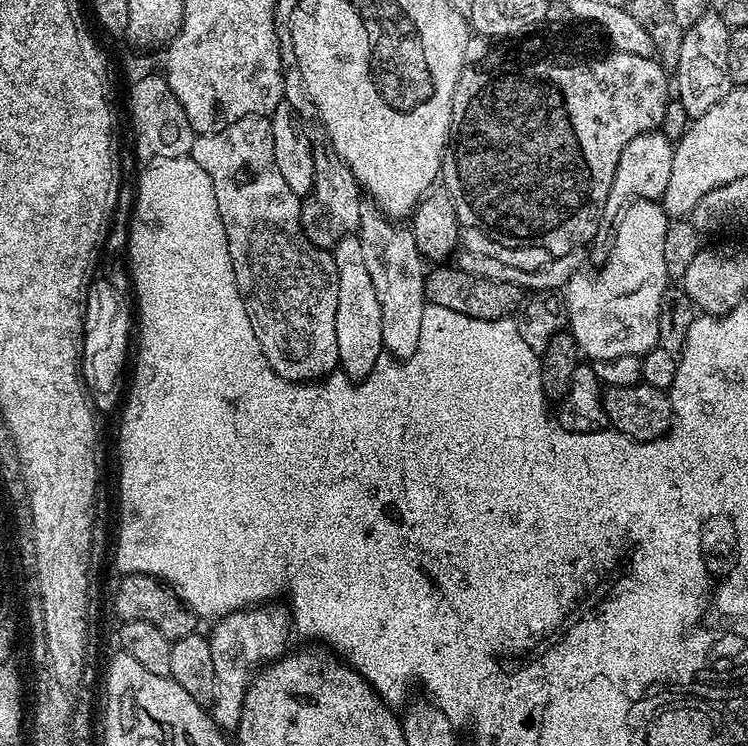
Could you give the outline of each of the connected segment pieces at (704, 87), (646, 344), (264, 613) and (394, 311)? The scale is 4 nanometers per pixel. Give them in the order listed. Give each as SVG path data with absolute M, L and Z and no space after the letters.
M710 10L694 26L686 29L682 38L680 61L674 70L674 80L680 83L680 100L692 104L688 108L689 117L695 118L706 114L706 110L727 94L732 84L730 78L730 38L732 33L724 17L715 10Z
M633 200L615 225L612 249L598 268L600 276L591 276L587 270L581 270L562 289L564 307L568 310L567 327L576 339L576 347L589 361L622 358L623 355L643 357L645 352L659 345L660 307L664 292L670 286L664 253L669 223L670 217L657 201Z
M260 606L257 608L240 609L239 612L229 613L223 620L217 621L212 632L207 633L208 645L210 646L210 658L214 658L214 698L210 708L212 720L217 728L221 730L235 730L242 718L242 706L244 695L250 681L255 677L257 671L283 657L288 644L288 628L290 624L289 615L272 606Z
M361 201L359 206L359 226L356 235L360 240L366 270L370 271L370 278L373 279L374 290L377 291L378 302L381 307L383 346L393 359L403 362L413 356L421 337L422 318L426 308L421 301L425 292L426 266L423 256L417 248L417 242L411 229L406 226L402 228L396 224L399 223L385 216L372 201Z

